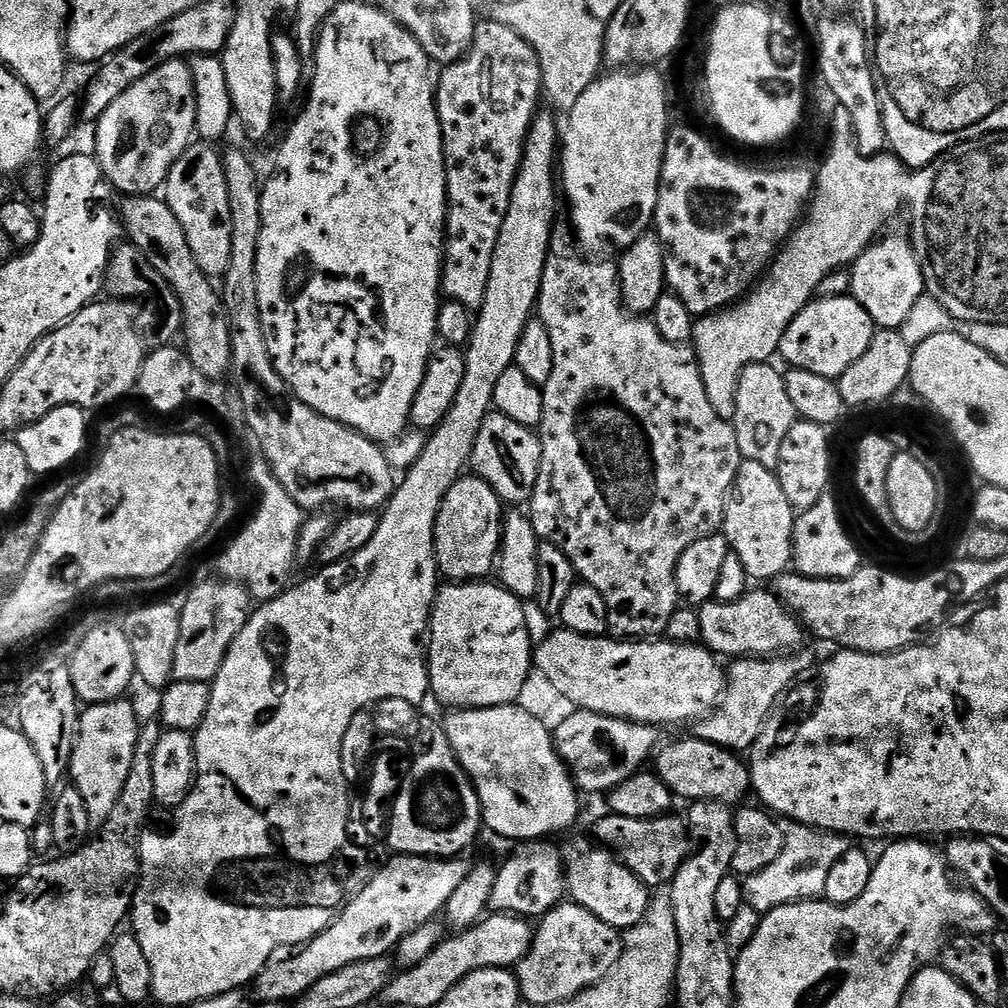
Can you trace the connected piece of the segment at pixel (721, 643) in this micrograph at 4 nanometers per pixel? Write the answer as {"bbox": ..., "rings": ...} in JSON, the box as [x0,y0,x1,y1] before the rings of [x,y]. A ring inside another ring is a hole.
{"bbox":[698,590,806,658],"rings":[[[749,590],[734,602],[722,602],[713,598],[707,604],[699,605],[698,611],[702,622],[703,647],[720,658],[771,658],[788,654],[799,649],[796,647],[806,637],[800,621],[772,590]]]}

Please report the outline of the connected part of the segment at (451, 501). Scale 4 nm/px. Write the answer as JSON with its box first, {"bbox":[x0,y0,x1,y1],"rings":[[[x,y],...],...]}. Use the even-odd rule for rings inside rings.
{"bbox":[436,474,502,582],"rings":[[[465,474],[450,486],[436,519],[436,562],[452,582],[480,582],[493,575],[500,554],[502,501],[486,481]]]}

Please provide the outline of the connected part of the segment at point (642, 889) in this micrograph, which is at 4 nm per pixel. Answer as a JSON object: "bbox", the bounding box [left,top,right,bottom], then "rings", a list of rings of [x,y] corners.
{"bbox":[562,839,650,930],"rings":[[[591,839],[589,840],[572,840],[562,848],[566,892],[571,903],[580,904],[586,910],[590,910],[590,914],[602,918],[602,922],[615,928],[627,930],[638,926],[638,922],[642,922],[642,918],[648,912],[650,903],[648,885],[643,884],[624,865],[623,860],[617,858],[607,848],[597,846]]]}

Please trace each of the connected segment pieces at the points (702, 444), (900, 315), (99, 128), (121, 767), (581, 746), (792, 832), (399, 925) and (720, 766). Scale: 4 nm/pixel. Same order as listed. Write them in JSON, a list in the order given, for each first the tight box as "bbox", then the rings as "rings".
[{"bbox":[530,234,742,642],"rings":[[[560,234],[553,235],[552,247],[542,274],[538,301],[538,319],[550,334],[550,346],[554,346],[554,370],[550,370],[550,382],[542,385],[544,405],[542,422],[538,429],[542,462],[538,470],[538,482],[534,486],[534,494],[530,501],[530,519],[541,541],[558,546],[558,550],[562,550],[562,554],[570,558],[577,577],[594,590],[598,590],[598,594],[602,594],[602,602],[606,602],[608,632],[615,639],[636,642],[641,638],[660,638],[664,636],[671,616],[682,604],[676,585],[678,558],[682,558],[686,546],[690,546],[698,538],[715,536],[723,529],[724,509],[727,508],[728,499],[736,486],[742,459],[738,450],[738,438],[735,428],[729,421],[714,414],[714,406],[710,406],[710,398],[706,398],[700,363],[696,357],[696,349],[691,343],[666,342],[666,338],[658,334],[658,326],[654,326],[651,319],[629,312],[622,298],[617,269],[613,265],[611,268],[608,264],[599,264],[596,261],[599,259],[585,258],[578,251],[577,245],[569,240]]]},{"bbox":[850,235,925,329],"rings":[[[907,235],[888,236],[869,244],[866,251],[850,265],[852,286],[850,295],[870,314],[877,329],[899,329],[906,322],[914,302],[925,295],[924,275],[912,241]]]},{"bbox":[94,59,196,196],"rings":[[[183,59],[168,60],[158,70],[154,70],[146,78],[134,82],[130,90],[126,90],[118,98],[106,114],[95,121],[96,149],[94,155],[100,164],[105,181],[108,180],[124,196],[146,196],[156,194],[168,181],[174,162],[193,143],[196,136],[196,94],[194,78],[190,74],[187,63]]]},{"bbox":[68,698,142,830],"rings":[[[128,698],[112,700],[108,704],[89,704],[81,711],[78,738],[68,767],[71,787],[86,798],[86,811],[90,813],[93,829],[99,830],[110,818],[122,786],[130,775],[130,762],[134,762],[134,746],[142,720],[136,717],[136,708]]]},{"bbox":[554,710,661,794],"rings":[[[572,710],[572,713],[554,728],[554,739],[556,752],[564,759],[577,789],[584,794],[607,794],[622,782],[626,782],[626,778],[641,771],[647,765],[644,764],[647,760],[649,763],[653,759],[654,749],[661,743],[656,732],[659,731],[650,724],[619,720],[617,716],[603,716],[597,712]]]},{"bbox":[743,820,852,916],"rings":[[[784,820],[780,829],[783,834],[783,846],[777,861],[743,881],[745,905],[752,907],[761,916],[769,914],[783,904],[821,897],[831,867],[852,847],[851,839],[847,836],[794,823],[792,820]]]},{"bbox":[254,854,470,1002],"rings":[[[396,854],[384,864],[376,873],[367,877],[364,889],[360,893],[353,895],[348,903],[344,905],[342,911],[332,921],[325,932],[320,932],[307,944],[297,947],[285,960],[273,958],[265,964],[254,981],[257,1001],[266,1002],[288,1002],[295,1001],[297,996],[301,996],[318,978],[326,978],[326,974],[334,974],[334,970],[342,970],[342,966],[350,966],[350,962],[362,962],[366,958],[378,958],[389,955],[399,944],[406,934],[410,934],[418,926],[435,921],[436,916],[445,911],[450,902],[450,894],[458,890],[458,886],[466,878],[470,864],[464,858],[433,858],[430,856],[405,856]]]},{"bbox":[654,738,752,806],"rings":[[[695,738],[666,744],[655,753],[654,771],[660,781],[670,789],[673,797],[680,799],[681,796],[682,799],[688,800],[687,802],[719,800],[722,804],[732,806],[735,805],[735,800],[749,795],[752,773],[749,765],[740,761],[743,759],[737,753]]]}]

